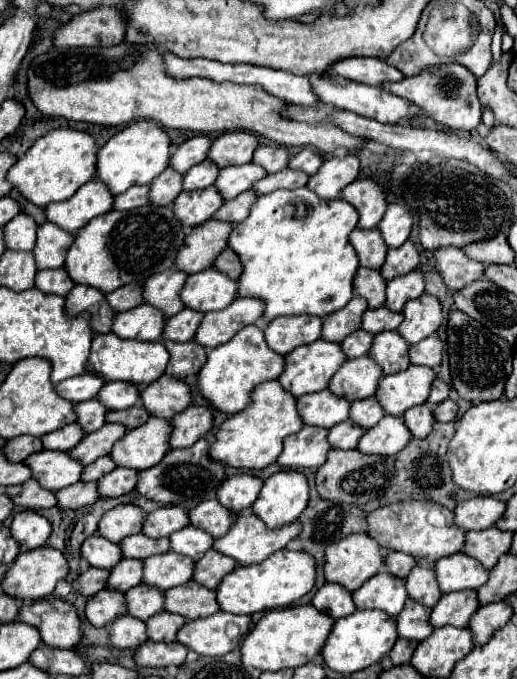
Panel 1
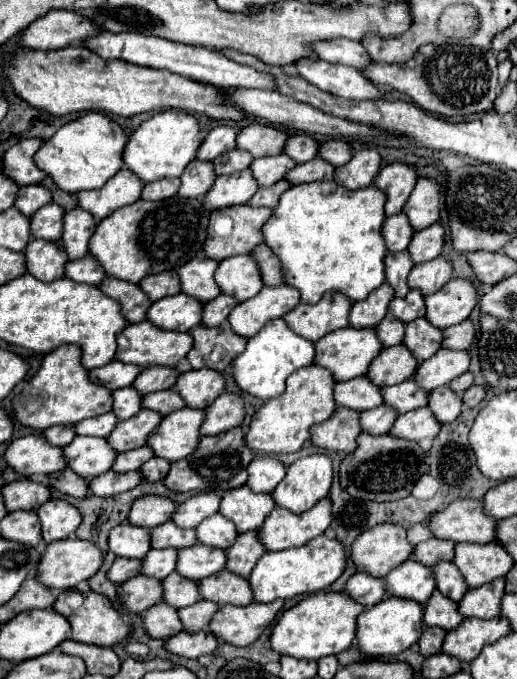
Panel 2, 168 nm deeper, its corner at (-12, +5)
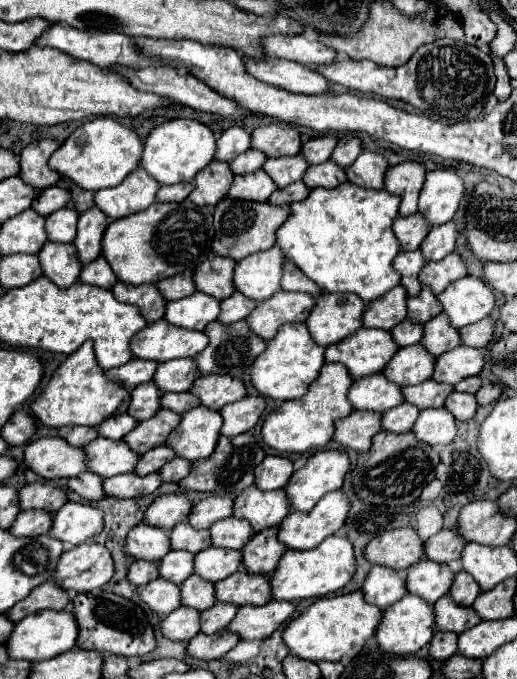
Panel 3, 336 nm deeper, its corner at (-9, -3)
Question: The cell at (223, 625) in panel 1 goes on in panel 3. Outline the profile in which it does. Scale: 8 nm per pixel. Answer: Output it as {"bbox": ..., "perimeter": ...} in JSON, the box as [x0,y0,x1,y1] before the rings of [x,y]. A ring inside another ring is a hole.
{"bbox":[229,600,295,640],"perimeter":[[[273,600],[265,606],[241,606],[229,630],[237,632],[243,640],[265,640],[281,624],[289,622],[293,614],[295,604],[285,600]]]}

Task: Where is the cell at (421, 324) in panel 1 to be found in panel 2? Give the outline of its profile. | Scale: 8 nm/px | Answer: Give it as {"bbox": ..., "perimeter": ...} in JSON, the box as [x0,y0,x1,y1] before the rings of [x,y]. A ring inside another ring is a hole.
{"bbox":[424,278,478,330],"perimeter":[[[452,278],[448,284],[442,286],[442,290],[434,292],[432,296],[424,298],[426,302],[426,320],[444,330],[448,326],[464,322],[472,308],[478,302],[476,288],[470,280]]]}

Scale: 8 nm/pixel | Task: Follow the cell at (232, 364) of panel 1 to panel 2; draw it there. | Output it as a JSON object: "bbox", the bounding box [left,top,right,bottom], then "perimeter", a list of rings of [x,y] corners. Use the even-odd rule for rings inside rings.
{"bbox":[232,318,314,400],"perimeter":[[[282,318],[270,320],[256,336],[248,338],[246,350],[232,360],[234,382],[242,392],[248,392],[260,400],[276,398],[286,388],[286,378],[298,368],[310,366],[314,358],[314,344],[294,334]]]}

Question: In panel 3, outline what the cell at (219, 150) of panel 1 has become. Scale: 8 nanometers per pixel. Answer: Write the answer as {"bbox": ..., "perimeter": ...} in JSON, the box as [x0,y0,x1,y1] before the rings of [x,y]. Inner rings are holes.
{"bbox":[251,124,303,158],"perimeter":[[[281,124],[259,126],[253,130],[251,138],[253,138],[251,148],[265,152],[269,158],[299,154],[303,146],[301,134],[293,126],[281,126]]]}

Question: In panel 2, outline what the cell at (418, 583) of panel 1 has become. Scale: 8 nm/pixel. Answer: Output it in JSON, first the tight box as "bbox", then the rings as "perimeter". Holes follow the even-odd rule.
{"bbox":[434,562,468,600],"perimeter":[[[440,562],[434,566],[434,578],[436,578],[436,588],[444,592],[450,600],[460,600],[462,594],[468,590],[464,584],[464,578],[460,576],[460,570],[452,562]]]}

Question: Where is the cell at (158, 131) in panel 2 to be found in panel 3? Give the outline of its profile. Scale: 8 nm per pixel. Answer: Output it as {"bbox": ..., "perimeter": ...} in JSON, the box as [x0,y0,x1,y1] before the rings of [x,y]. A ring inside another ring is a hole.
{"bbox":[141,118,215,184],"perimeter":[[[175,118],[151,130],[149,138],[145,140],[141,168],[145,168],[159,184],[191,182],[197,176],[197,172],[201,172],[213,160],[215,150],[215,136],[205,124],[201,124],[199,120]]]}

